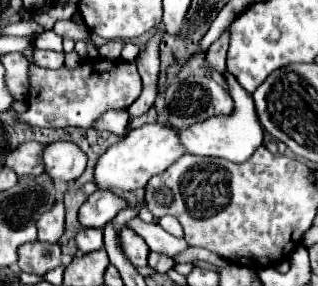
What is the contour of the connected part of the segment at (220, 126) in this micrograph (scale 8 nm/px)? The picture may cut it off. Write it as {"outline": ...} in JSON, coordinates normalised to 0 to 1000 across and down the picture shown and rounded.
{"outline":[[[714,259],[714,294],[720,294],[720,329],[739,357],[739,385],[714,413],[657,413],[638,420],[613,441],[594,441],[563,462],[569,510],[582,517],[588,538],[613,545],[670,545],[670,552],[708,552],[726,566],[764,566],[777,559],[827,497],[827,448],[814,441],[814,413],[802,399],[802,364],[783,322],[770,322],[752,287]]]}

